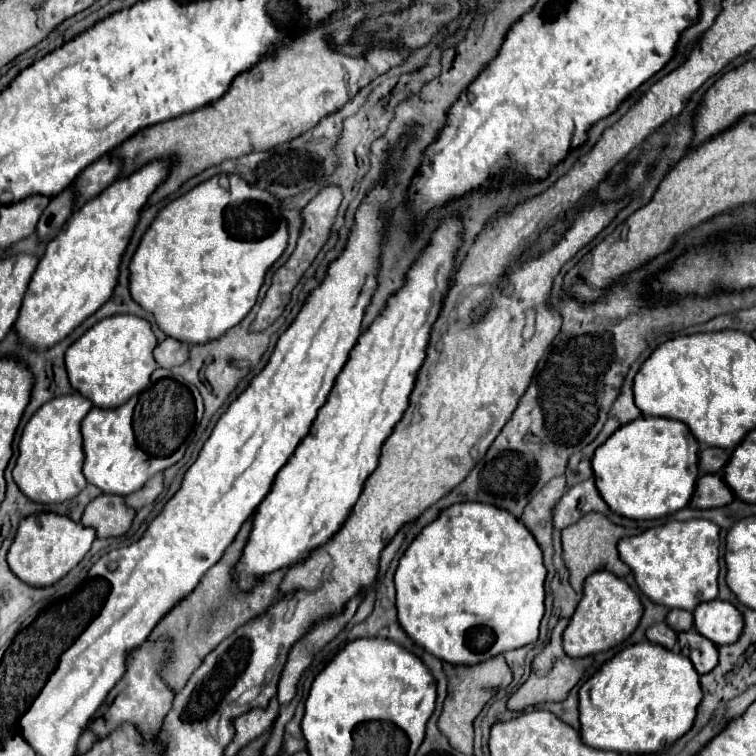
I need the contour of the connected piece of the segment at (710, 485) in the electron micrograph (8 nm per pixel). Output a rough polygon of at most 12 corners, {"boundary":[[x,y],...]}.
{"boundary":[[718,474],[698,478],[690,508],[720,508],[734,500]]}

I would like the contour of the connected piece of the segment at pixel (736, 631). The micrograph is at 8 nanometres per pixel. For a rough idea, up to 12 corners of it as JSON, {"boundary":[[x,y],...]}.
{"boundary":[[716,598],[696,606],[694,628],[716,646],[740,638],[736,606]]}

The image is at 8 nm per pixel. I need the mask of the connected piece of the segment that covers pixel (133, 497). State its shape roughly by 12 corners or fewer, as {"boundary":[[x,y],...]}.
{"boundary":[[162,474],[152,476],[140,490],[124,496],[134,510],[152,504],[162,492]]}

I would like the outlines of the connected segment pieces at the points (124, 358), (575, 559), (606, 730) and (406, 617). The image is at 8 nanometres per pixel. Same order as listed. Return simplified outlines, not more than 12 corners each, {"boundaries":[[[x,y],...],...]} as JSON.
{"boundaries":[[[104,318],[66,350],[70,384],[122,406],[156,370],[146,320]],[[586,514],[562,530],[562,558],[578,594],[586,576],[620,578],[618,540],[626,528],[604,514]],[[620,650],[580,692],[598,750],[652,754],[702,698],[688,658]],[[454,504],[394,574],[398,622],[474,666],[536,642],[542,550]]]}

